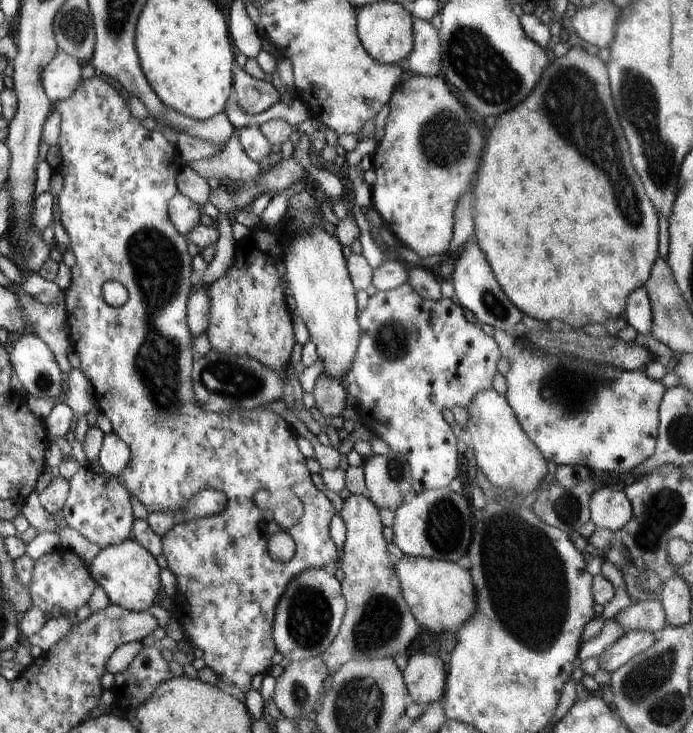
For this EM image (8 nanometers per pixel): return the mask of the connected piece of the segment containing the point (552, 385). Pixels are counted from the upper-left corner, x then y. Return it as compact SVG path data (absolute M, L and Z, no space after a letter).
M486 329L490 332L492 338L499 344L500 350L504 357L508 358L510 362L510 369L506 374L507 394L506 398L510 408L515 412L516 420L520 423L522 430L526 436L538 447L542 456L547 462L556 462L557 465L584 465L587 466L592 472L605 472L605 473L630 473L636 470L643 462L646 462L655 453L655 446L657 443L657 436L659 433L659 406L666 388L662 386L660 380L654 381L646 376L642 371L623 371L616 367L608 365L597 365L593 362L576 358L574 355L565 354L548 354L536 353L527 345L523 344L523 338L516 336L514 333L507 333L503 330Z

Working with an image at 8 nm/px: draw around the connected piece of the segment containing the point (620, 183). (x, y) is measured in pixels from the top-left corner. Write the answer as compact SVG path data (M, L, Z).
M570 47L567 54L560 58L553 58L550 66L544 70L540 84L536 90L514 110L498 116L494 130L490 130L486 140L486 150L482 164L476 174L474 198L476 198L475 215L473 218L477 245L486 256L488 264L493 270L498 284L510 302L521 310L526 316L543 320L548 323L554 318L566 322L567 328L596 329L600 328L610 319L623 316L627 305L628 295L638 287L647 284L651 270L658 254L658 215L652 201L646 194L640 176L636 174L634 165L628 154L628 142L618 122L618 114L612 104L610 86L608 86L608 72L606 66L596 55L587 53L582 47Z

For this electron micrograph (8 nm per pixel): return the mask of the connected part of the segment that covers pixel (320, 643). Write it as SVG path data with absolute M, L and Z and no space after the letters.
M308 569L288 584L273 620L273 641L285 662L320 657L332 644L346 610L341 583L331 569Z

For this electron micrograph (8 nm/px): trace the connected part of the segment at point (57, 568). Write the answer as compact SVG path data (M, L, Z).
M52 551L34 561L32 579L29 586L31 607L44 611L47 615L54 606L58 606L63 614L74 617L78 608L89 604L92 593L95 591L96 582L89 573L87 564L72 551Z

